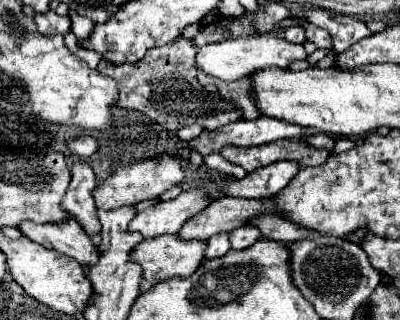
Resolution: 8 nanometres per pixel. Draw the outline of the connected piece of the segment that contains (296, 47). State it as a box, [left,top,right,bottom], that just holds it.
[198,34,307,82]

